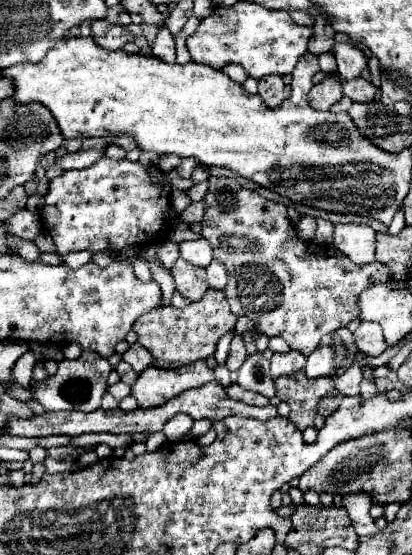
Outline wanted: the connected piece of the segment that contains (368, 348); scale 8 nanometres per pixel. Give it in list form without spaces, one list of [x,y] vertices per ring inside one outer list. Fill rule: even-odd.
[[[364,320],[360,322],[358,330],[354,332],[354,344],[360,352],[364,352],[368,356],[380,356],[388,348],[380,326],[376,326],[376,322],[364,322]]]

